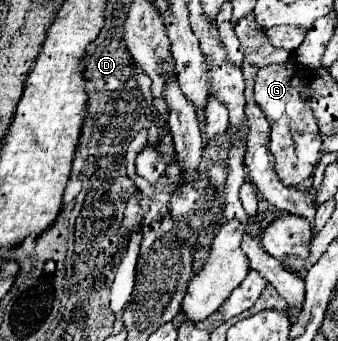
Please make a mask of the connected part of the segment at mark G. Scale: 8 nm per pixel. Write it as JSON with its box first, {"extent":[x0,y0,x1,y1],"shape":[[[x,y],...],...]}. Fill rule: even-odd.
{"extent":[255,58,321,186],"shape":[[[291,58],[291,66],[265,66],[255,78],[255,102],[271,124],[269,152],[275,156],[275,174],[285,186],[297,186],[303,180],[311,178],[321,152],[315,116],[309,104],[301,102],[299,98],[299,74],[311,76],[313,72],[305,66],[299,66],[299,62]]]}

